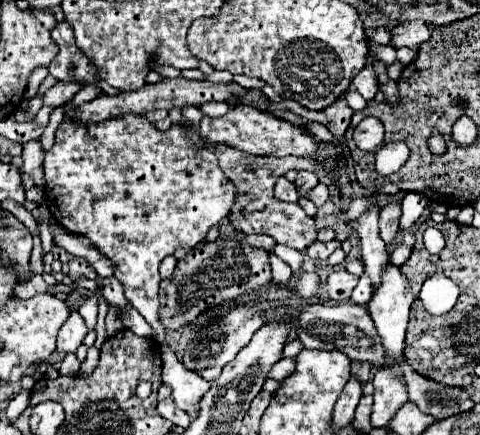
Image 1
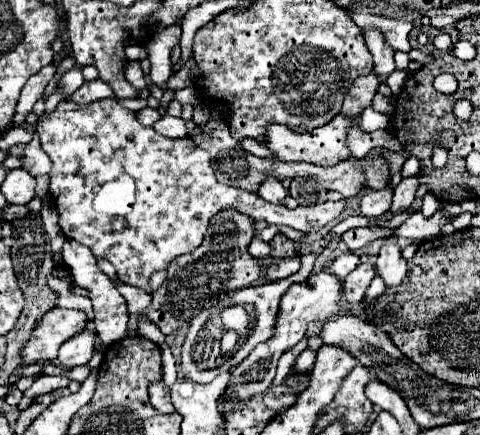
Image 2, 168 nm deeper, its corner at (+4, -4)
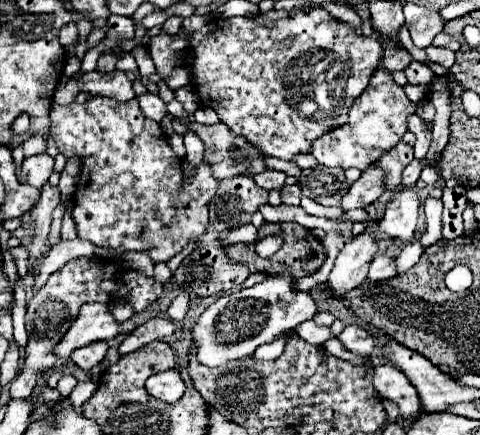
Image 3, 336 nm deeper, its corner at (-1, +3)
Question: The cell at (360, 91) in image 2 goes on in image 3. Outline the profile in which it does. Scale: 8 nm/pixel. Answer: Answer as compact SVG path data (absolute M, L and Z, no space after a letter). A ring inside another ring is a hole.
M382 41L382 43L384 43L384 59L378 63L378 69L386 69L388 73L404 71L406 65L412 61L410 53L406 49L396 49L390 41Z

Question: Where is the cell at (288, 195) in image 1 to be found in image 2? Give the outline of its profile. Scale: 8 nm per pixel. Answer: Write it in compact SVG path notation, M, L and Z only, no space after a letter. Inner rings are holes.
M269 176L269 178L259 186L257 194L259 194L263 200L267 200L267 202L281 204L281 200L287 196L287 190L283 188L283 184L281 184L277 178L271 178L271 176Z

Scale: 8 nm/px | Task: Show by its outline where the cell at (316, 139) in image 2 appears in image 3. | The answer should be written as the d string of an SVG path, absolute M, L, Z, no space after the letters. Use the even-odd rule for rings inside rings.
M376 71L364 93L352 103L348 121L324 133L320 139L312 141L310 153L316 157L320 165L340 167L340 169L356 167L364 171L372 165L372 161L376 161L376 157L380 157L380 153L388 151L392 145L396 145L402 139L402 135L408 131L406 117L412 115L414 111L416 111L416 103L412 103L406 97L404 87L396 85L390 73Z

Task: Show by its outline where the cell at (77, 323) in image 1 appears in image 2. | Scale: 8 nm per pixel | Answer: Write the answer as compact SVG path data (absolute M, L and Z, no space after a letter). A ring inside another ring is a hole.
M83 330L79 336L73 336L59 348L57 362L69 368L87 364L95 352L93 340L95 340L95 334L91 330Z

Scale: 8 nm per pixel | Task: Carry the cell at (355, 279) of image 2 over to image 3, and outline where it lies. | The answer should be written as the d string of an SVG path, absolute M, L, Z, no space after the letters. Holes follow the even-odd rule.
M378 255L372 263L370 263L370 271L368 271L368 281L382 281L382 279L390 279L396 275L394 269L394 259L388 255Z

